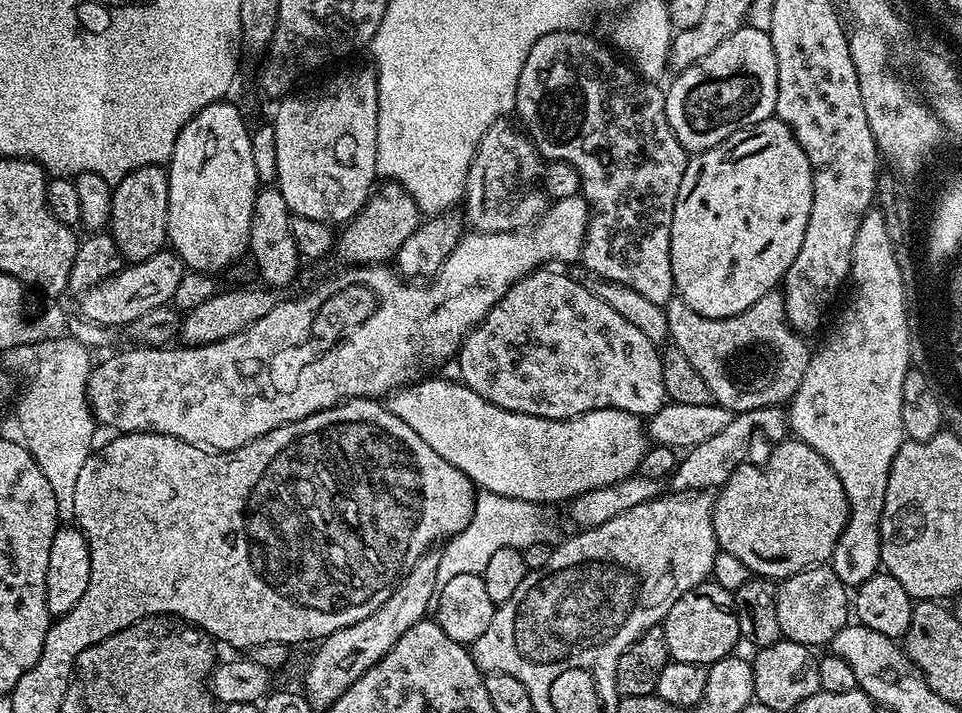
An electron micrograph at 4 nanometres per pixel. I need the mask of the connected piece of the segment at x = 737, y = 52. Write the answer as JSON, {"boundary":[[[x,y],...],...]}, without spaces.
{"boundary":[[[751,26],[738,29],[675,79],[666,88],[666,118],[689,154],[705,152],[738,130],[773,119],[778,102],[778,62],[767,32]]]}

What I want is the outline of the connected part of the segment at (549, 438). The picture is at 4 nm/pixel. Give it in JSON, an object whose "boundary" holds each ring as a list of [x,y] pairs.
{"boundary":[[[438,378],[423,380],[390,392],[384,404],[388,412],[406,422],[436,454],[458,466],[477,487],[503,497],[546,506],[552,502],[567,503],[586,491],[610,486],[635,475],[650,447],[643,419],[628,411],[603,408],[568,420],[542,419],[502,410],[462,382]]]}

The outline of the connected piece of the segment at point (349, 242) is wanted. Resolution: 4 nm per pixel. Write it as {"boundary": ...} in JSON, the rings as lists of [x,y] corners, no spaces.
{"boundary":[[[393,182],[381,183],[368,197],[368,202],[360,209],[360,213],[343,225],[341,232],[344,233],[335,237],[334,256],[344,266],[384,264],[395,257],[402,242],[406,242],[406,238],[414,234],[421,222],[422,215],[414,198],[402,185]]]}

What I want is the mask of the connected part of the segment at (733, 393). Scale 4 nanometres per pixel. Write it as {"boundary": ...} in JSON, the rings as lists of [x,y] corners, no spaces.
{"boundary":[[[769,294],[758,298],[758,302],[742,310],[740,316],[726,318],[728,324],[712,324],[714,318],[699,316],[685,300],[679,298],[673,298],[668,305],[672,307],[672,324],[668,327],[671,343],[680,348],[686,358],[692,356],[690,363],[694,369],[700,368],[699,374],[704,372],[702,379],[710,386],[715,403],[739,414],[759,408],[774,408],[791,401],[802,382],[802,374],[806,374],[808,369],[810,347],[804,341],[807,339],[788,323],[783,295]]]}

